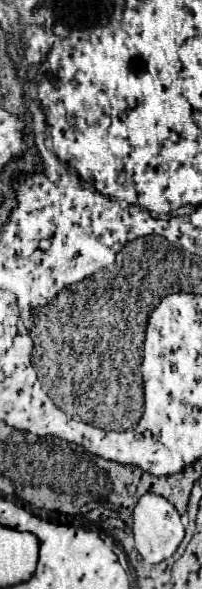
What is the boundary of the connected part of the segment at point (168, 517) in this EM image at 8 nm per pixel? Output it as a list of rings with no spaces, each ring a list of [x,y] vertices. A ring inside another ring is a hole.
[[[143,495],[133,511],[133,537],[135,549],[143,557],[145,563],[163,563],[163,557],[169,559],[185,537],[185,527],[181,523],[181,515],[177,509],[161,495]]]

